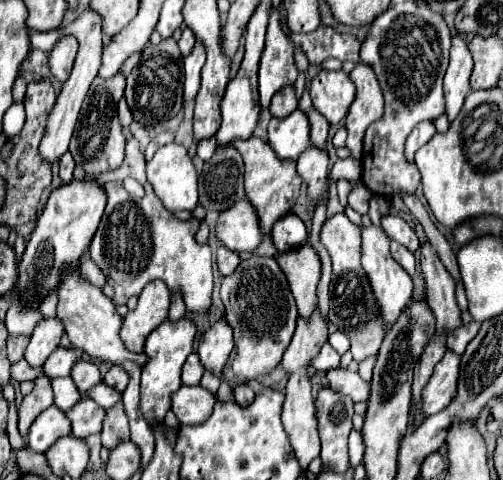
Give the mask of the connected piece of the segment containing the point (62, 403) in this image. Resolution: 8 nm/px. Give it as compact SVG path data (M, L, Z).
M70 377L52 379L52 389L54 389L54 405L62 411L70 411L82 399Z

